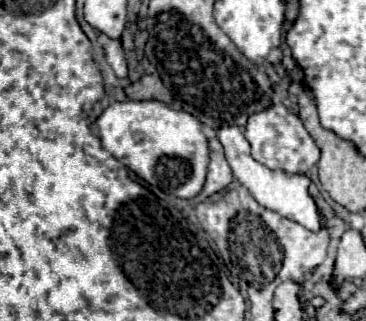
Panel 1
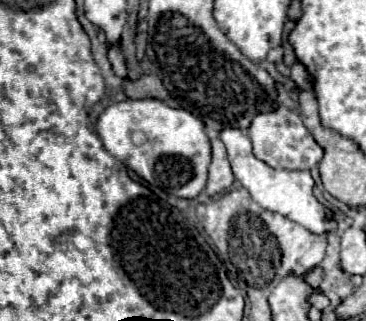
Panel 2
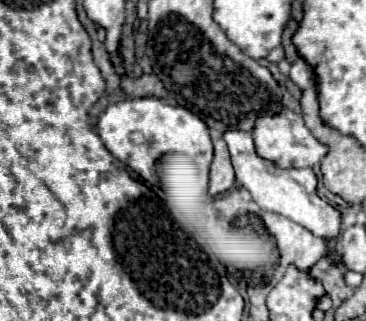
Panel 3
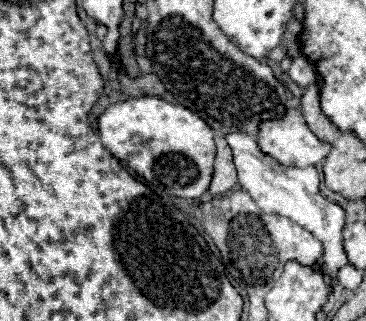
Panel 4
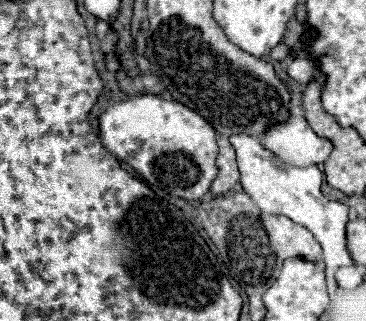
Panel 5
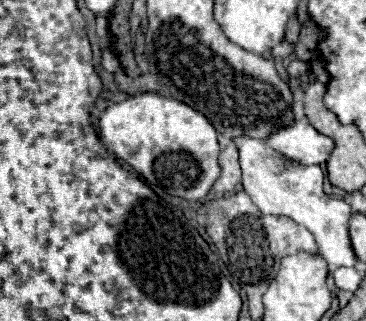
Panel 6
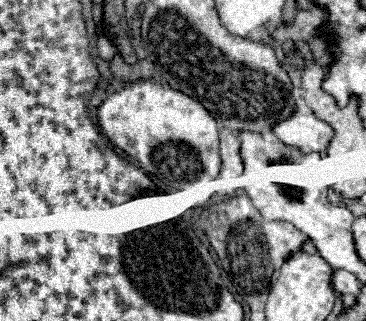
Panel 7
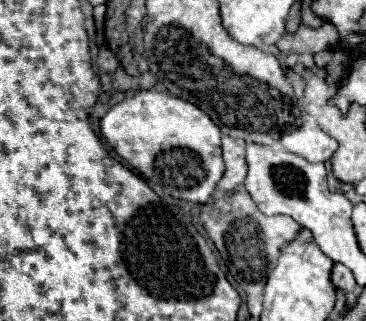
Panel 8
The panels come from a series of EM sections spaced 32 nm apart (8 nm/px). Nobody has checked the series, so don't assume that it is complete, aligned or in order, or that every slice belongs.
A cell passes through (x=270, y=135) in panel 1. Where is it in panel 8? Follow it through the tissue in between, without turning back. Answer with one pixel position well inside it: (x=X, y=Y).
(x=311, y=142)

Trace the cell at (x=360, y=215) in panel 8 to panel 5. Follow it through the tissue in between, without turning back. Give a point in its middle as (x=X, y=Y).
(x=365, y=246)

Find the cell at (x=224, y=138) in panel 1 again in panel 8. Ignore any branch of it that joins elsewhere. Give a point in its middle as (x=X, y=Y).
(x=281, y=183)

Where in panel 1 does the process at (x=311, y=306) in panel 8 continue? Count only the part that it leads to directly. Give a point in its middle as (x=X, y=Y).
(x=288, y=313)

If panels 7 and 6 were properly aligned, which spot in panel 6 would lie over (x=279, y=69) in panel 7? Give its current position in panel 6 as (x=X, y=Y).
(x=282, y=82)

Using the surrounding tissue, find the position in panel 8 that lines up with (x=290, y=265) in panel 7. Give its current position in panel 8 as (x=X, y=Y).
(x=289, y=258)

